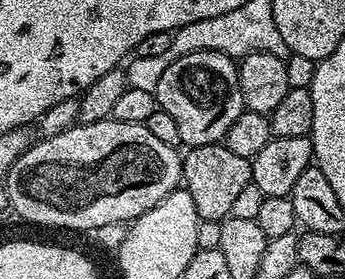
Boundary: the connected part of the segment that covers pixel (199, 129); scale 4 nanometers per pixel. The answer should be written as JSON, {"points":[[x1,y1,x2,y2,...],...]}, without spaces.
{"points":[[200,50,179,56,163,72,156,91,157,105,175,120,179,136,186,147,220,143,227,128,239,120,246,109,240,90,238,63,225,54]]}

